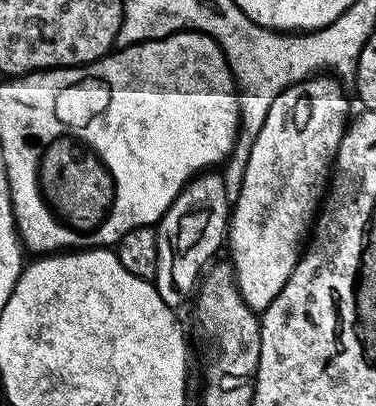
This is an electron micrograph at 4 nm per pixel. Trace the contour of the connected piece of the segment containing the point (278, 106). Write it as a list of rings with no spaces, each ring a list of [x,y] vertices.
[[[312,76],[285,88],[285,92],[273,100],[273,108],[269,108],[269,116],[265,116],[261,132],[257,132],[253,152],[249,152],[241,196],[237,196],[237,204],[229,219],[229,261],[235,267],[235,282],[245,304],[256,312],[267,310],[285,288],[293,268],[300,260],[304,239],[308,237],[321,209],[329,186],[327,173],[332,169],[335,153],[349,125],[347,94],[339,86],[342,86],[340,79],[334,76]]]

